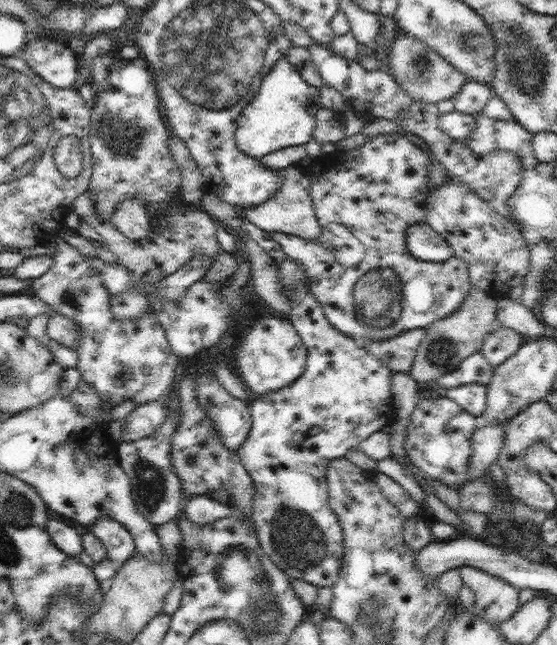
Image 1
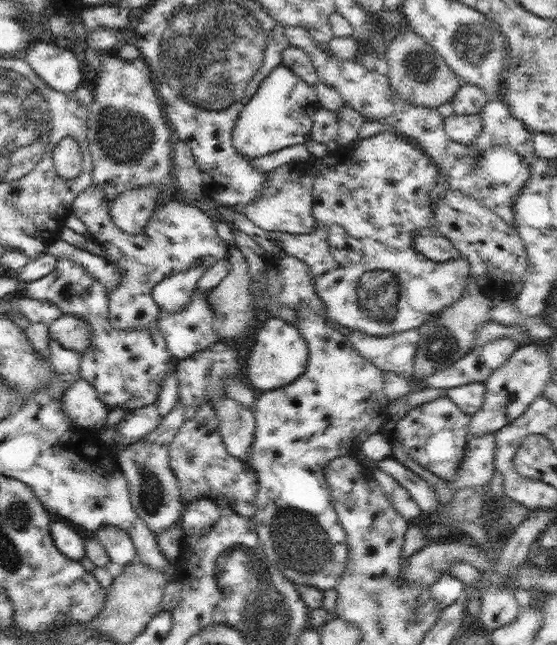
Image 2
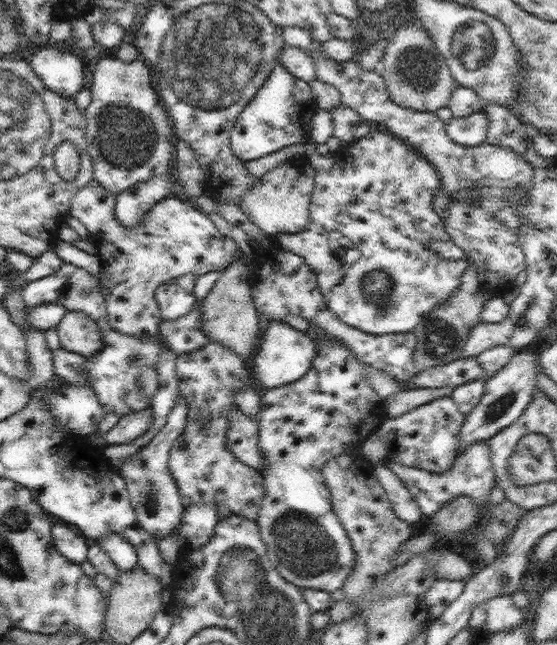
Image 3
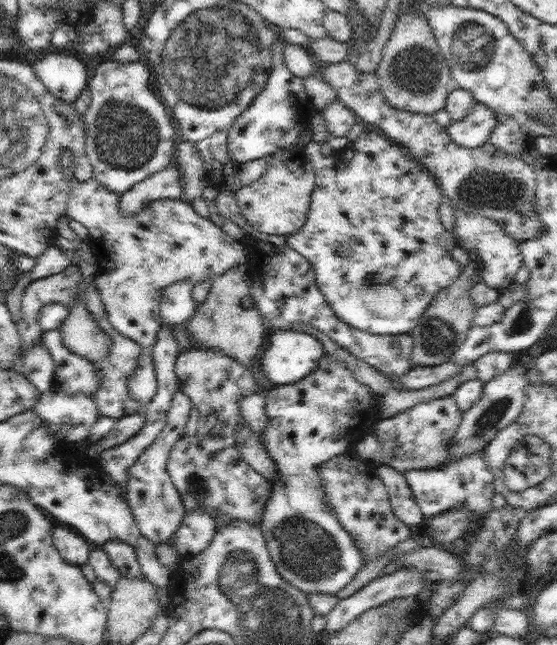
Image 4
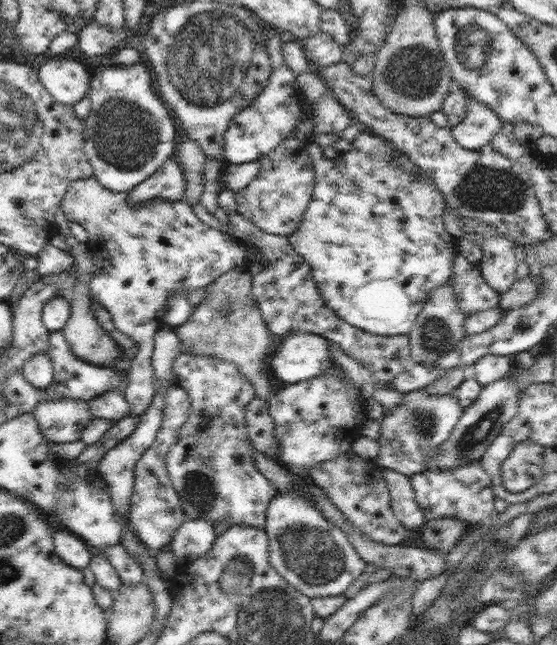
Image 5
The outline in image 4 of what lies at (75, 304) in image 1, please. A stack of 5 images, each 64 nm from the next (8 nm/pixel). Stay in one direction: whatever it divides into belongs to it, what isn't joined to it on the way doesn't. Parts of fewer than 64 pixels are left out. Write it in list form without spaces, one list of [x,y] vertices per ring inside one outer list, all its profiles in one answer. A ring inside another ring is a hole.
[[[71,264],[71,266],[56,275],[40,279],[36,282],[32,281],[28,288],[26,288],[24,296],[22,297],[22,316],[17,322],[18,334],[21,340],[21,356],[23,358],[25,352],[30,350],[35,344],[43,343],[43,334],[45,331],[39,323],[39,313],[44,305],[62,303],[70,308],[73,305],[74,299],[82,299],[87,309],[93,315],[94,320],[112,341],[109,356],[107,356],[105,360],[94,362],[97,371],[101,374],[101,385],[92,396],[96,403],[98,414],[119,419],[138,413],[139,402],[134,400],[129,393],[129,380],[141,355],[141,346],[131,338],[120,334],[120,332],[110,324],[105,304],[102,302],[98,291],[95,290],[95,284],[87,288],[80,288],[80,282],[82,282],[81,268],[79,268],[78,264]]]

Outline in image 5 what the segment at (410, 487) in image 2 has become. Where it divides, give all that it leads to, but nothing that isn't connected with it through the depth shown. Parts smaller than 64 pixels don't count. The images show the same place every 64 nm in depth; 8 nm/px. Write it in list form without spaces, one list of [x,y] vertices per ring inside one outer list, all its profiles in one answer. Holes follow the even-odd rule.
[[[475,460],[472,464],[455,468],[452,471],[426,468],[412,475],[410,482],[425,521],[450,517],[462,519],[466,524],[474,525],[480,521],[485,523],[495,514],[496,497],[492,491],[490,475],[484,471],[480,460]]]

